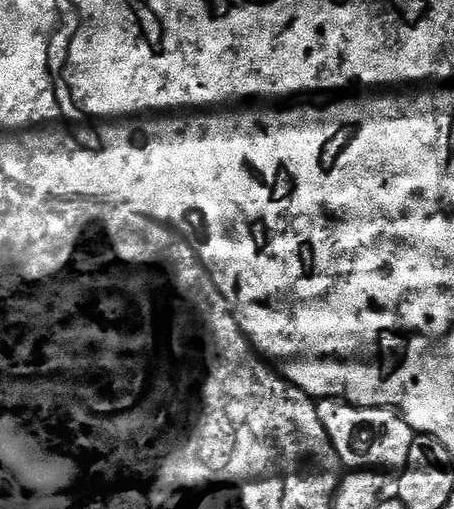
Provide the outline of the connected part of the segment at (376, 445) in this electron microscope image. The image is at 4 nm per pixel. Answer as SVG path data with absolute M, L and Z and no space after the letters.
M322 399L317 403L317 412L319 421L323 423L323 429L327 431L327 437L331 437L331 445L335 445L335 453L339 457L342 468L382 469L381 467L386 467L387 470L393 471L392 473L397 473L409 462L415 433L411 425L407 425L407 421L396 411L391 411L388 407L354 407L343 399Z

